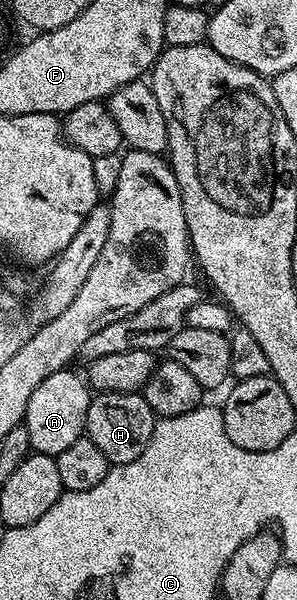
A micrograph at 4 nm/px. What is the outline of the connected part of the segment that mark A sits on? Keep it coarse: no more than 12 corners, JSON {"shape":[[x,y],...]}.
{"shape":[[66,368],[27,400],[36,453],[56,456],[85,434],[91,390]]}

